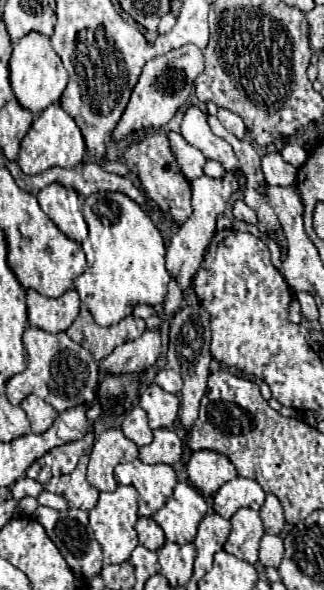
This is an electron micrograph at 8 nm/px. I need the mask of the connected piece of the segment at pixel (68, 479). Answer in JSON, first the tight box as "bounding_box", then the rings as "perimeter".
{"bounding_box":[47,455,99,511],"perimeter":[[[83,455],[73,473],[53,477],[47,483],[47,489],[63,495],[67,499],[69,507],[77,507],[77,509],[83,509],[83,511],[91,511],[97,503],[97,497],[99,497],[99,491],[95,487],[91,487],[85,479],[87,461],[89,461],[89,457]]]}

